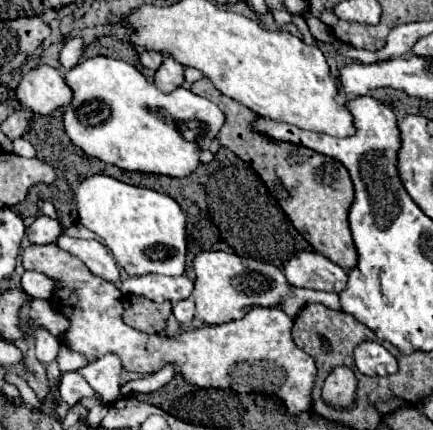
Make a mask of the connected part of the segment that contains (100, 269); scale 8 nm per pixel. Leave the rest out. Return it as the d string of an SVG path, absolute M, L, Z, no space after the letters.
M62 234L56 242L62 250L70 252L72 256L80 258L88 270L108 282L118 282L120 278L120 270L116 266L114 256L110 254L110 250L96 242L96 240L80 240L80 238L70 238L66 234Z

